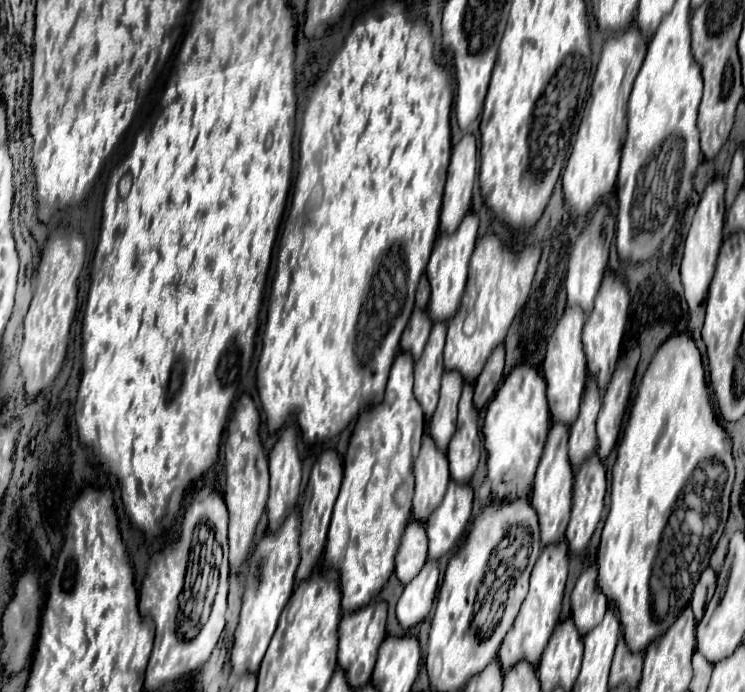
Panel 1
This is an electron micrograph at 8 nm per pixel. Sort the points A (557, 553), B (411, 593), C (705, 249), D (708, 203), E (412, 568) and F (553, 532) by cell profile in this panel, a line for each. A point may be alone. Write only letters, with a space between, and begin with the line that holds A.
A
B
C D
E
F

